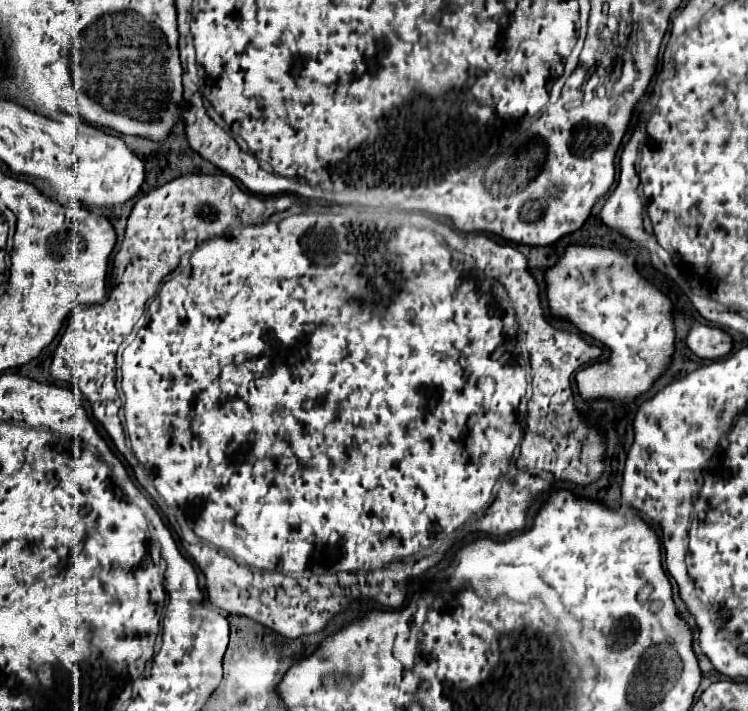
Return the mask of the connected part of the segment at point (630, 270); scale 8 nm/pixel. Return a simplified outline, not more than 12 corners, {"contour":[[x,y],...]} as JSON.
{"contour":[[570,245],[548,305],[610,349],[578,391],[628,403],[674,353],[672,303],[620,251]]}

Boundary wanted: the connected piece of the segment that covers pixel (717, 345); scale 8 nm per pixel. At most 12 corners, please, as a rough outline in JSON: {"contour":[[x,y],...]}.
{"contour":[[694,325],[686,345],[700,359],[718,359],[732,337],[718,327]]}

